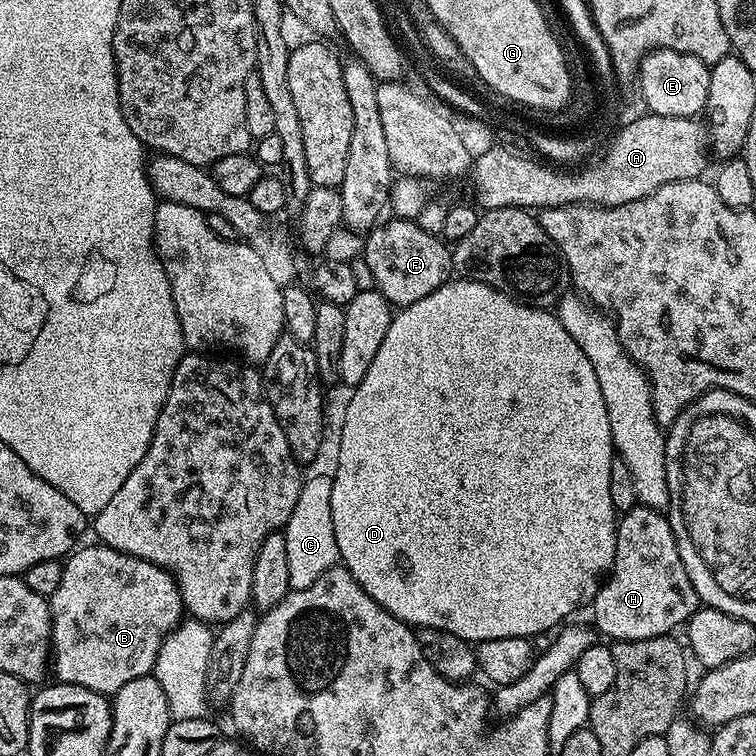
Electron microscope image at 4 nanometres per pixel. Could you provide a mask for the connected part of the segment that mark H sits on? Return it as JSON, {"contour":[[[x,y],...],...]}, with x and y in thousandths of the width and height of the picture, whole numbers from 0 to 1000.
{"contour":[[[843,669],[835,672],[831,677],[824,679],[819,684],[815,694],[815,726],[812,728],[812,743],[802,763],[802,770],[795,771],[792,780],[788,783],[788,790],[780,795],[780,806],[783,804],[783,820],[787,835],[795,843],[803,844],[806,848],[813,849],[817,847],[848,847],[849,844],[865,844],[874,840],[876,831],[873,831],[873,820],[899,820],[899,823],[909,823],[913,816],[921,811],[922,804],[927,803],[923,786],[918,780],[918,775],[913,770],[913,759],[907,759],[907,749],[902,749],[902,738],[897,733],[897,717],[892,712],[892,701],[886,696],[882,681],[877,676],[865,672],[853,672]]]}

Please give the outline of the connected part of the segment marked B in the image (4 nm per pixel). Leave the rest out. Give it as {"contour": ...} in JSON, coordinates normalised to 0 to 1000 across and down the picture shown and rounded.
{"contour":[[[131,717],[123,718],[123,721],[123,725],[102,724],[83,742],[82,770],[77,770],[77,780],[71,780],[71,786],[66,791],[69,807],[66,884],[71,894],[74,889],[73,898],[81,905],[97,905],[98,907],[108,907],[114,913],[152,918],[156,913],[161,913],[161,907],[167,907],[167,902],[177,902],[177,897],[188,897],[205,885],[209,860],[214,860],[214,849],[233,832],[233,827],[245,819],[246,806],[243,803],[243,792],[238,784],[238,776],[233,774],[231,762],[221,757],[218,751],[209,749],[204,743],[193,743],[188,738],[180,738],[165,730],[143,725]]]}

